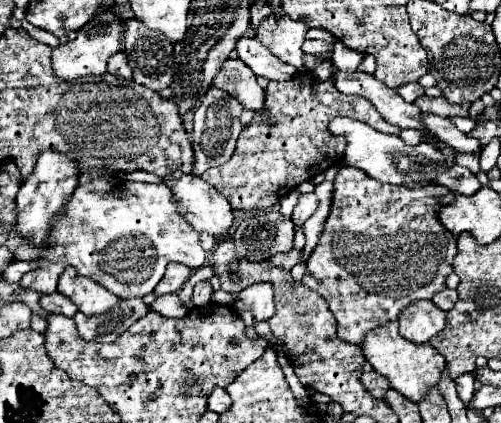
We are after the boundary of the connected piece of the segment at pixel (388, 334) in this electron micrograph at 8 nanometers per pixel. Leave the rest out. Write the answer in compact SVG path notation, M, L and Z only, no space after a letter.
M394 321L394 325L386 325L386 329L376 329L374 333L370 333L362 345L364 357L370 361L373 370L386 377L390 381L390 387L402 393L404 397L408 397L410 401L418 403L422 401L428 391L432 387L436 387L436 383L440 381L440 375L444 371L444 357L428 343L424 345L416 345L406 341L404 337L400 337L398 333L398 323Z

